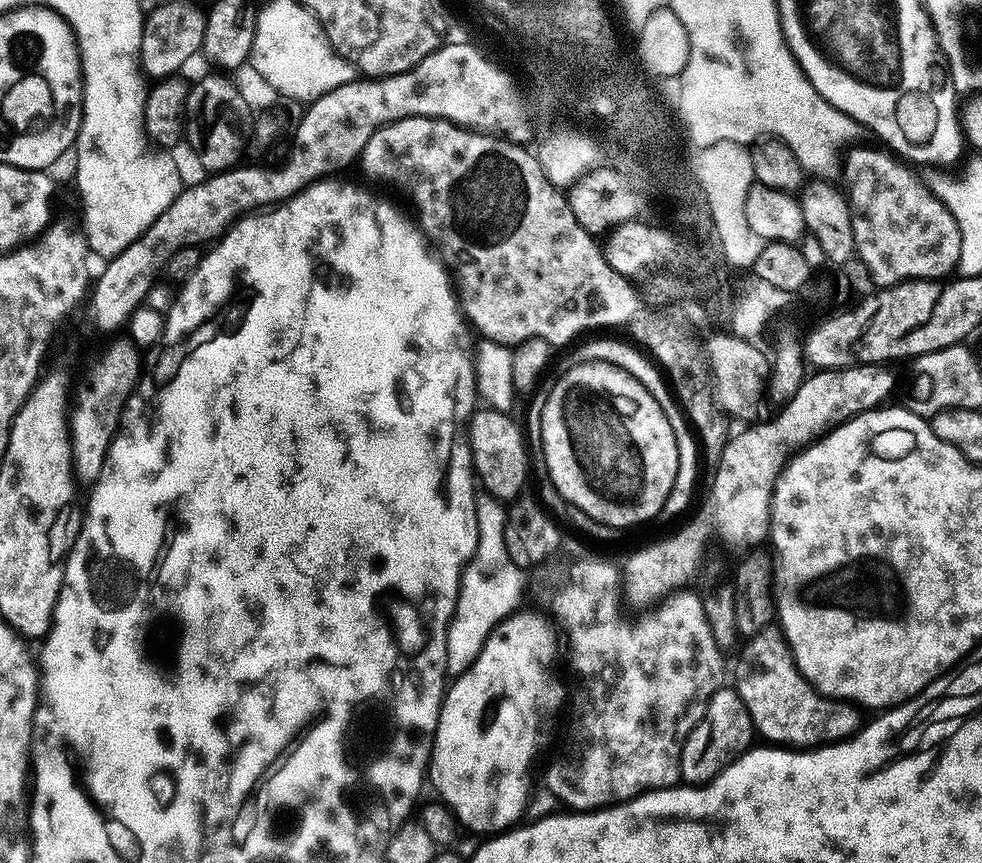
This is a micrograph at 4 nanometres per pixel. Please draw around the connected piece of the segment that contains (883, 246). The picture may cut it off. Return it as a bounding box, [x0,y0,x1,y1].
[846,148,962,286]

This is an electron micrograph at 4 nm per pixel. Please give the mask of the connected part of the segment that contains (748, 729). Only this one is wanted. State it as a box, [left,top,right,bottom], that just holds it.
[680,686,754,785]

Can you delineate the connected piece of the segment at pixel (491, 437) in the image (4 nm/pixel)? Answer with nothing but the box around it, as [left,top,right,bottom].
[467,406,530,502]

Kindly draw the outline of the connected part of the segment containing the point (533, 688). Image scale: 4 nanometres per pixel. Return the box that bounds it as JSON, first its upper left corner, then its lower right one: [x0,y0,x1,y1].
[430,611,565,834]

